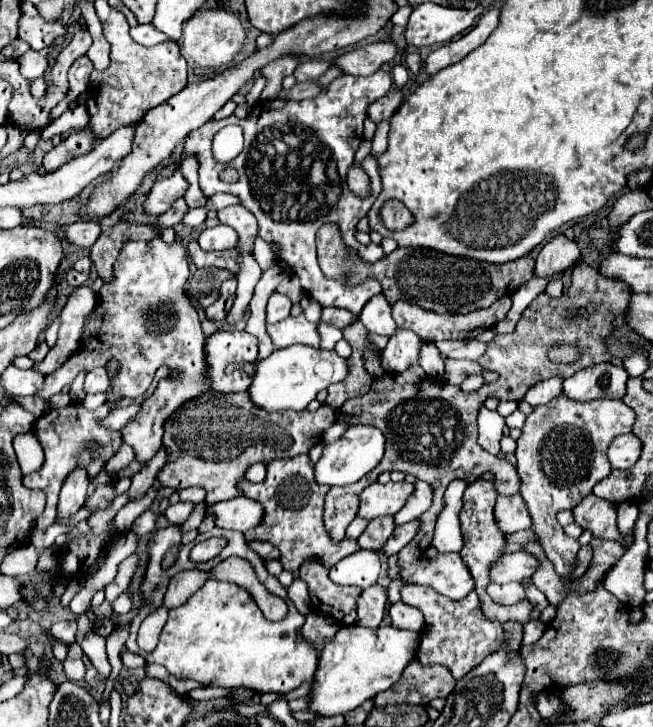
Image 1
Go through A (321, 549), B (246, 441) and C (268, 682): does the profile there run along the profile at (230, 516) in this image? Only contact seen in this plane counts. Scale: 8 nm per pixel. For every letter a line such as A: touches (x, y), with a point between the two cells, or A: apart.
A: touches (262, 509)
B: touches (224, 500)
C: touches (229, 529)

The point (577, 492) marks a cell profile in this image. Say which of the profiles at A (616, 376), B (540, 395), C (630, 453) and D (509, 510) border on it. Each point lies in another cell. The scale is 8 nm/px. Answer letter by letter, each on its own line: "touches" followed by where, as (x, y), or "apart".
A: touches (589, 400)
B: touches (548, 401)
C: touches (610, 444)
D: touches (526, 508)

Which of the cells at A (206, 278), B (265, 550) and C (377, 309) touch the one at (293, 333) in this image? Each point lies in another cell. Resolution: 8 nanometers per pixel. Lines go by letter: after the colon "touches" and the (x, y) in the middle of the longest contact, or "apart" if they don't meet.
A: apart
B: apart
C: apart

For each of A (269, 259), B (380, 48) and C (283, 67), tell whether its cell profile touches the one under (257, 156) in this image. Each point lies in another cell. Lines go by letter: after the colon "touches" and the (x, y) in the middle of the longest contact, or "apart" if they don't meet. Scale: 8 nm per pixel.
A: touches (263, 239)
B: touches (363, 75)
C: touches (270, 99)

